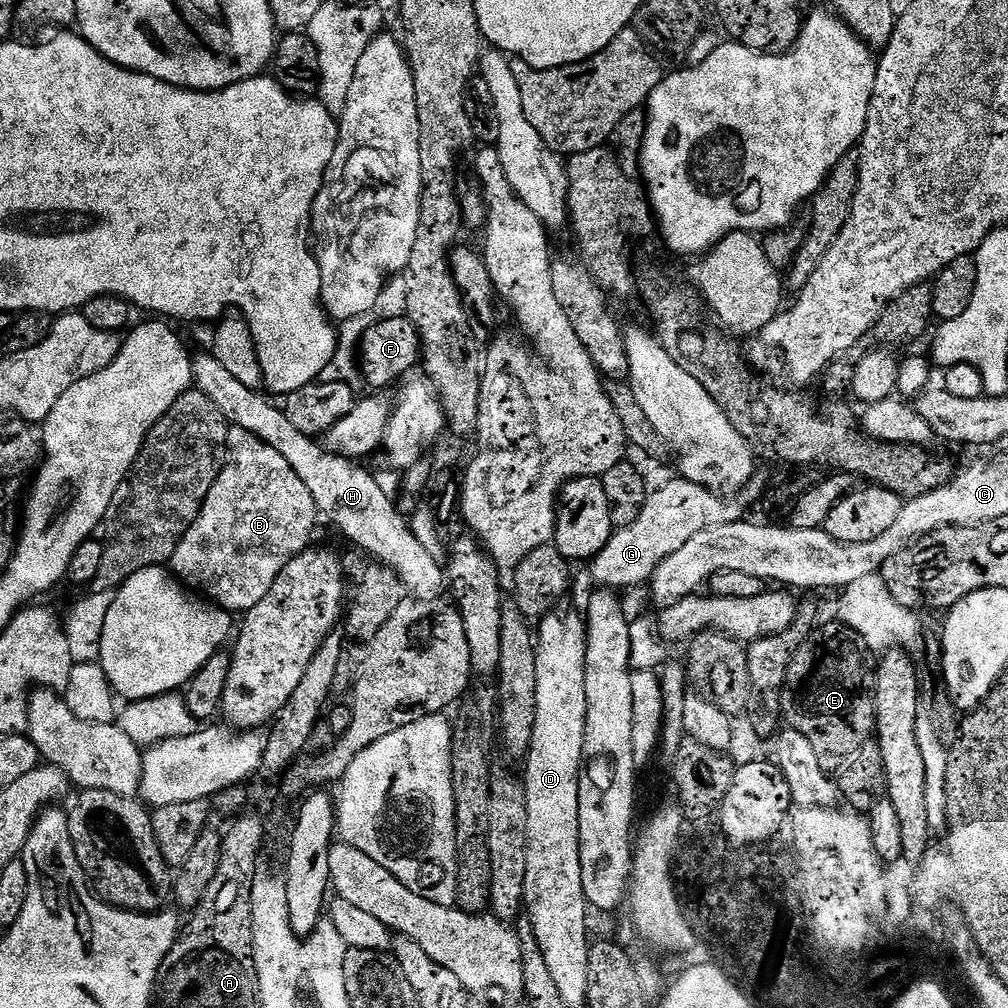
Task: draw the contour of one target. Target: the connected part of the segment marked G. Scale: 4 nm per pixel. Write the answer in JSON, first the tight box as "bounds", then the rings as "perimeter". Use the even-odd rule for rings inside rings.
{"bounds":[590,472,768,590],"perimeter":[[[762,472],[753,473],[751,479],[736,496],[721,496],[710,492],[708,489],[692,484],[689,480],[675,478],[669,484],[664,484],[660,492],[653,491],[650,499],[642,506],[642,514],[630,526],[617,528],[613,531],[610,542],[590,562],[592,576],[597,580],[597,585],[607,586],[612,590],[620,588],[636,588],[640,583],[651,581],[652,572],[674,550],[682,550],[686,542],[694,534],[709,529],[710,526],[728,525],[739,523],[746,507],[758,501],[768,490],[767,475]],[[676,496],[684,496],[676,505]]]}

